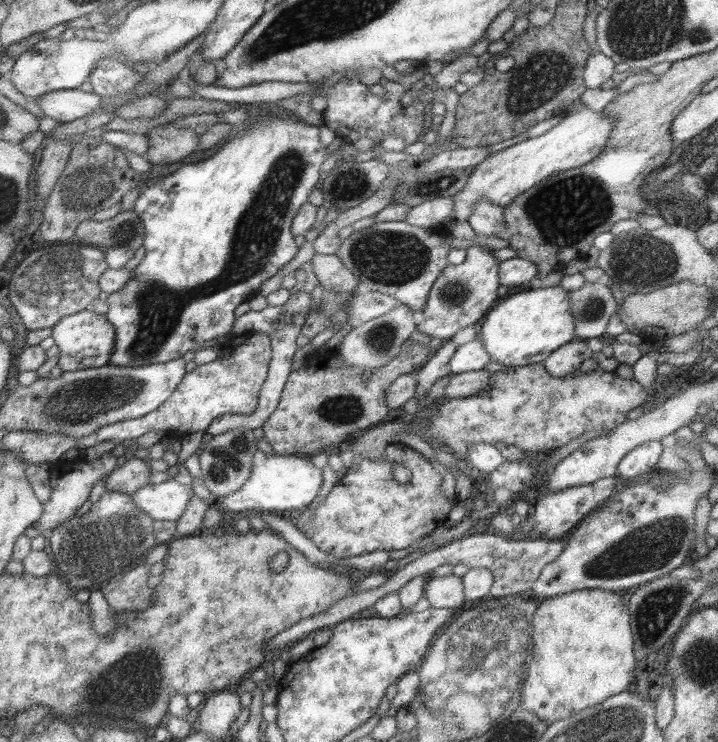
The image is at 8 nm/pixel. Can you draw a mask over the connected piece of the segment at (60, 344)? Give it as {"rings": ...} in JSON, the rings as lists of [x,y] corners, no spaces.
{"rings":[[[91,309],[62,316],[57,324],[51,327],[51,338],[59,350],[57,364],[62,372],[105,365],[115,345],[114,336],[114,326],[105,318],[105,315],[94,313]]]}

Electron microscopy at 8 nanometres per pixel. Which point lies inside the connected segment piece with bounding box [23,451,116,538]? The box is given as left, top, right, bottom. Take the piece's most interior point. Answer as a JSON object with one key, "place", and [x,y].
{"place":[68,491]}

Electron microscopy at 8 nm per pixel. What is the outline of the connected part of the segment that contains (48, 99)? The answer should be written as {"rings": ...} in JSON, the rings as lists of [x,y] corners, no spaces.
{"rings":[[[81,89],[52,90],[35,102],[44,116],[58,121],[58,124],[76,120],[100,108],[100,97]]]}

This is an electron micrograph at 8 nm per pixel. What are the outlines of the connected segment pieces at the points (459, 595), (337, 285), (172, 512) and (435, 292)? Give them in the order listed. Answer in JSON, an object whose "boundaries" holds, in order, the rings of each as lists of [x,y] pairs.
{"boundaries":[[[[452,574],[440,578],[429,575],[425,584],[424,597],[430,608],[455,609],[467,603],[462,592],[461,577]]],[[[315,253],[310,260],[313,274],[324,289],[331,292],[351,292],[360,282],[334,254]]],[[[172,478],[159,484],[141,485],[132,492],[133,504],[149,518],[176,521],[193,495],[191,485],[181,484]]],[[[471,246],[466,250],[465,260],[457,265],[447,263],[439,273],[438,280],[429,289],[423,314],[423,322],[415,325],[417,332],[427,334],[438,342],[451,339],[453,334],[469,324],[478,325],[486,312],[498,300],[497,287],[499,260],[492,256],[492,250],[481,246]]]]}

